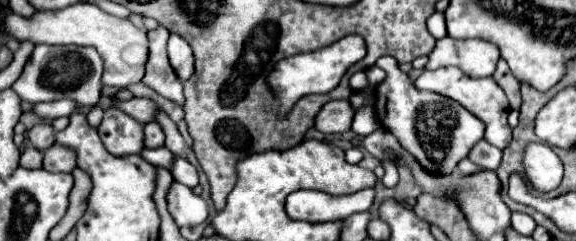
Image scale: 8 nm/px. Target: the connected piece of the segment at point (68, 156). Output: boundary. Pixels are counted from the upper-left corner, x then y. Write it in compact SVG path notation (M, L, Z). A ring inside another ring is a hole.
M53 144L47 152L45 152L45 160L43 160L43 168L47 168L49 172L71 172L75 168L75 150L71 148L63 148L61 144Z

